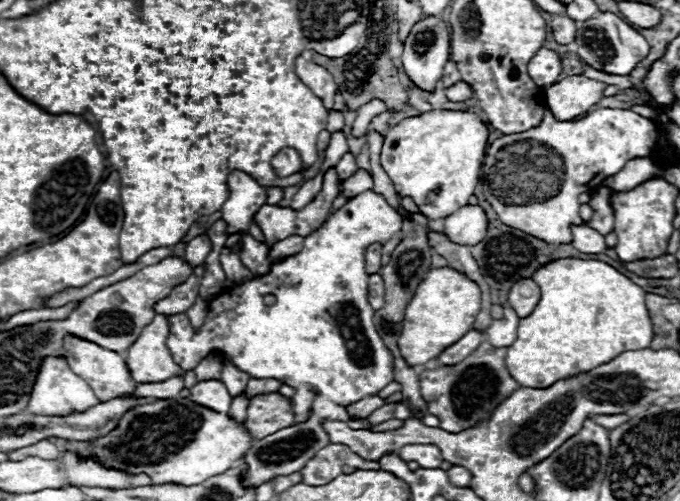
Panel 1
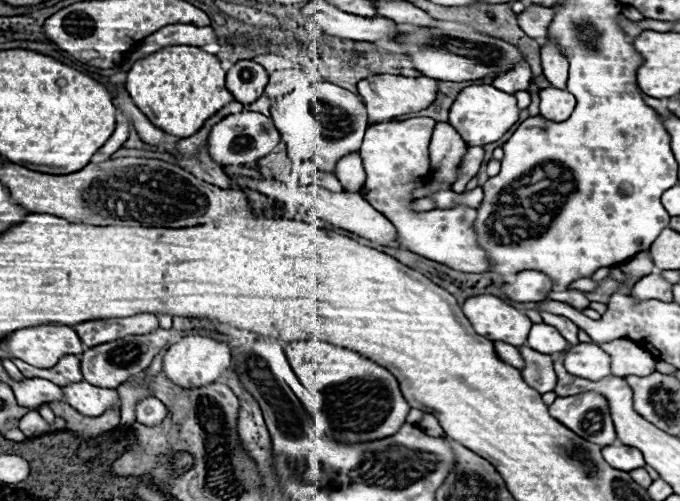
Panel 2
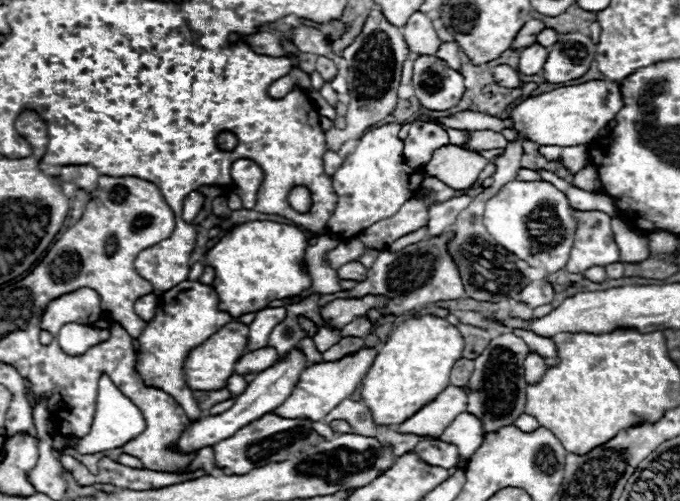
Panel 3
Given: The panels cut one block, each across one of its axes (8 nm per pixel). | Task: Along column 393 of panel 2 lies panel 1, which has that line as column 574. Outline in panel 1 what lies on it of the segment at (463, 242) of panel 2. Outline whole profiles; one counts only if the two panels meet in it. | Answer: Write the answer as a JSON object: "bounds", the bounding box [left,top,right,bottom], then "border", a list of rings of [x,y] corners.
{"bounds":[480,108,656,242],"border":[[[546,108],[544,120],[538,128],[522,134],[502,134],[488,144],[480,172],[480,184],[486,200],[490,202],[490,206],[494,206],[494,212],[508,226],[526,230],[528,234],[534,234],[536,238],[542,238],[546,242],[572,242],[570,224],[582,224],[582,218],[578,214],[580,204],[576,206],[578,196],[591,192],[604,178],[620,172],[628,160],[652,154],[656,150],[656,138],[656,124],[632,110],[600,108],[580,120],[560,122],[554,120],[550,110]]]}

